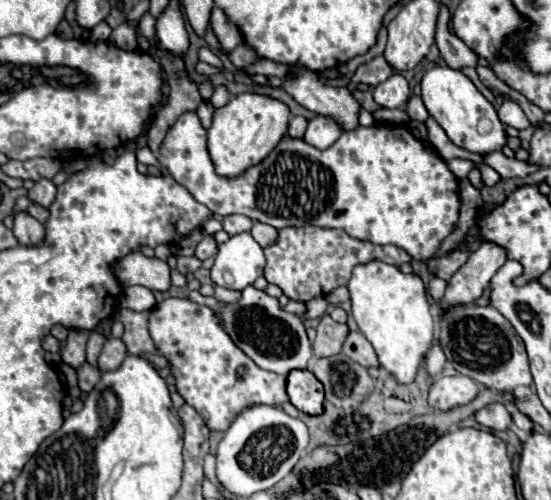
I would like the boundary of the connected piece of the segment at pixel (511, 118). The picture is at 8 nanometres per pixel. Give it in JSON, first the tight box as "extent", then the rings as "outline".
{"extent":[498,98,530,130],"outline":[[[508,98],[498,108],[498,118],[500,118],[502,124],[512,126],[512,128],[518,128],[518,130],[524,130],[524,128],[530,126],[530,120],[524,114],[524,110],[514,100],[508,100]]]}

